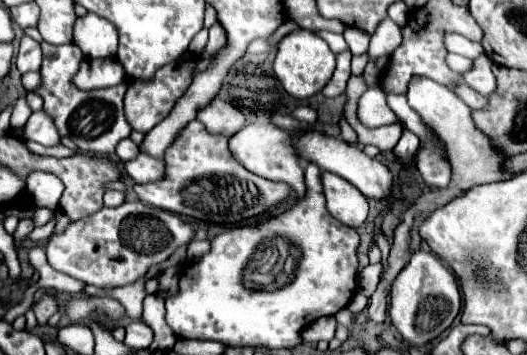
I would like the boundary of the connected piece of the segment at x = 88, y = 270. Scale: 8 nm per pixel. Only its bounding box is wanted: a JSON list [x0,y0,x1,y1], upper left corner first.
[47,201,193,287]

